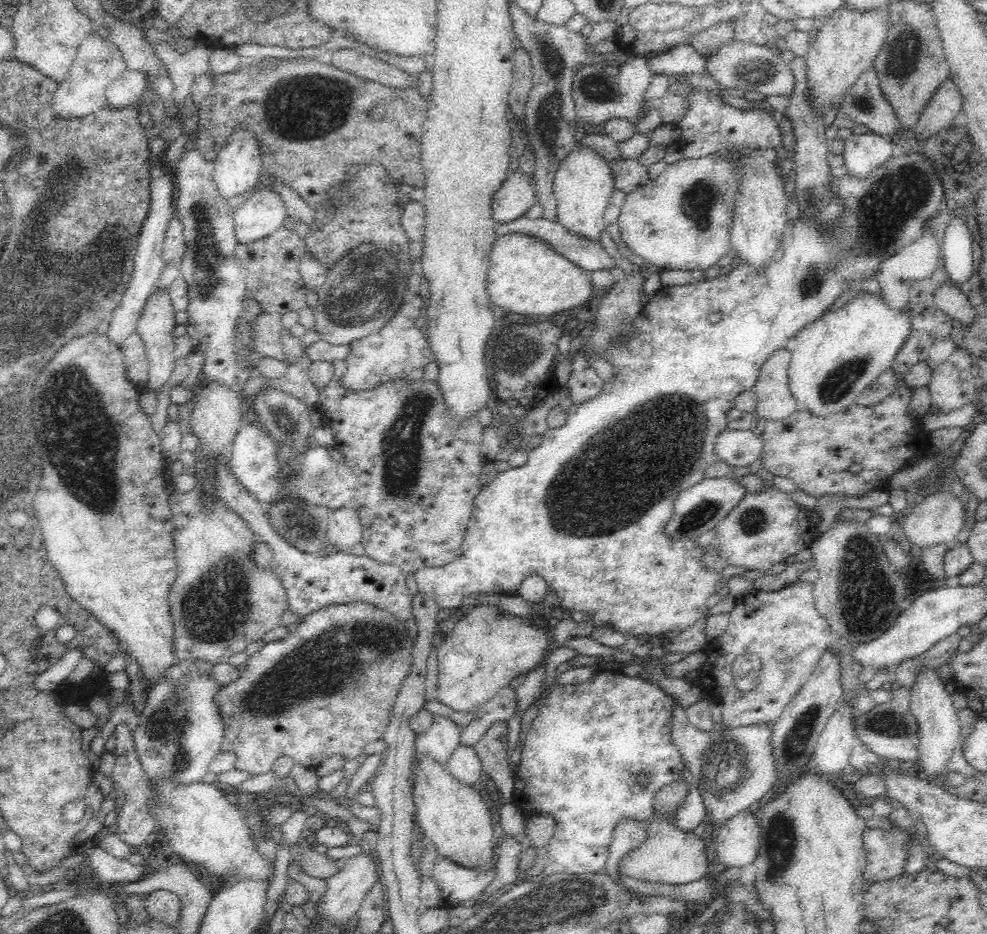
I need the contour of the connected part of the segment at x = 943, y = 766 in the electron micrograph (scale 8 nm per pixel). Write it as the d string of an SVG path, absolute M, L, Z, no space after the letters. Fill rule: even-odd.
M934 670L924 671L917 676L916 684L911 687L912 700L910 711L918 722L918 757L916 761L924 774L938 776L948 773L948 764L960 744L959 737L963 726L958 720L957 711L953 708L952 698L945 690L945 682L940 680Z

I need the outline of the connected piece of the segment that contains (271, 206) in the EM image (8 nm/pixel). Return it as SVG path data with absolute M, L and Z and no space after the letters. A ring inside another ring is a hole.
M260 188L249 191L244 205L233 212L238 244L254 244L282 228L287 210L276 191Z

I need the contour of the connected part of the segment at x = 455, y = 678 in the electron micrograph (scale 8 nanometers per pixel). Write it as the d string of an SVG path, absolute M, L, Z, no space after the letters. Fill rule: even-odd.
M476 605L466 610L462 620L458 620L449 635L444 635L444 642L437 650L438 659L438 697L437 701L461 713L473 713L482 704L486 704L498 694L516 676L529 672L536 667L550 644L544 635L542 626L547 622L542 615L534 614L534 622L522 619L512 614L500 614L497 606Z

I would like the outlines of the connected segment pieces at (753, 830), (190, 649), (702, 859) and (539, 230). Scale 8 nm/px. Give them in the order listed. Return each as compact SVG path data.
M754 809L743 810L729 819L715 833L715 860L719 869L742 867L753 862L761 840L758 817Z
M198 486L188 494L174 492L169 496L169 507L173 512L172 543L174 543L174 558L177 564L176 582L170 590L170 614L174 623L175 656L181 661L206 659L212 664L229 662L229 658L237 652L242 652L252 642L261 640L265 632L278 626L280 615L286 610L286 591L272 569L256 567L250 552L256 535L246 525L246 521L238 514L224 507L224 503L215 500L211 513L202 509L201 488Z
M684 781L673 782L662 787L655 794L655 812L657 815L644 826L648 829L648 838L638 848L622 857L618 865L619 872L636 880L651 883L688 884L689 882L708 877L708 859L704 853L704 842L691 831L679 830L670 816L686 798L688 786Z
M523 215L514 221L496 224L495 234L497 238L500 236L510 236L512 234L522 234L523 236L543 240L543 242L546 242L559 256L562 256L565 260L570 260L570 262L578 265L580 269L584 268L590 272L610 270L615 266L615 260L604 251L601 244L596 244L592 240L575 236L567 232L567 229L563 228L558 222L547 220L543 217L537 220L531 220Z

